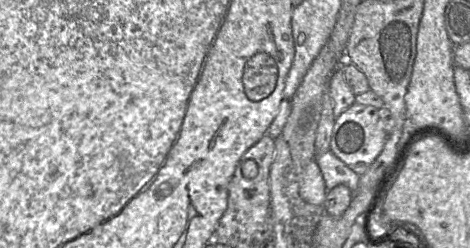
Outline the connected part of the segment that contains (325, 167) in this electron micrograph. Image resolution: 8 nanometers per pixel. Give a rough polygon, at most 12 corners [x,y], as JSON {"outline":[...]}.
{"outline":[[333,152],[316,156],[327,190],[340,184],[356,192],[360,176]]}

